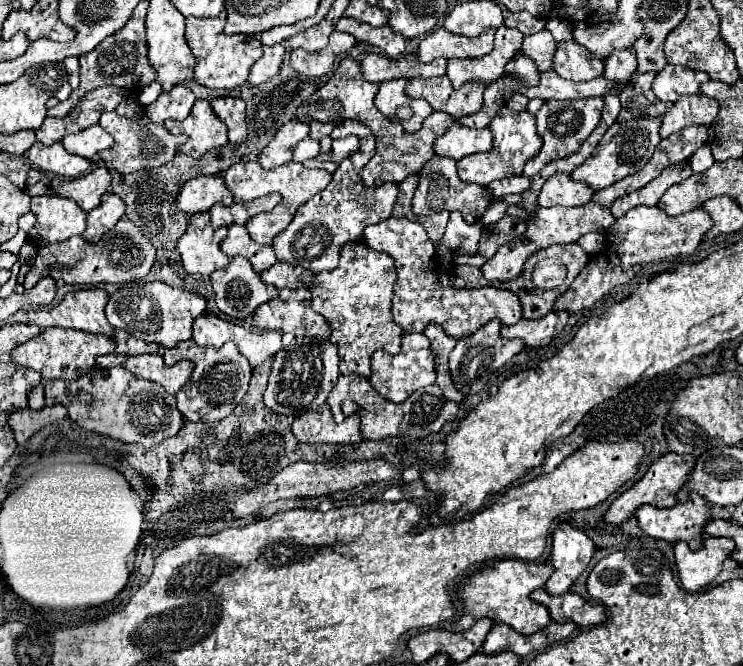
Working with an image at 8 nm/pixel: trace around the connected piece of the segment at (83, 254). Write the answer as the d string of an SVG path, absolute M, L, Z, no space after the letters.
M119 219L117 225L101 237L99 243L91 245L87 241L77 242L77 236L65 241L53 243L51 247L41 247L35 259L35 265L29 269L24 281L25 290L32 288L41 277L47 277L49 263L69 265L67 269L51 271L49 275L67 285L99 285L99 283L125 283L125 281L139 281L143 279L155 261L155 247L149 239L141 235L129 219Z

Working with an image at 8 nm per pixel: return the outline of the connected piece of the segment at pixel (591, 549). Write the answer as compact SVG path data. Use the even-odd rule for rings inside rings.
M561 523L553 533L551 561L555 573L545 583L545 591L549 591L551 595L567 593L577 577L587 569L595 551L595 543L583 531L579 531L571 523Z

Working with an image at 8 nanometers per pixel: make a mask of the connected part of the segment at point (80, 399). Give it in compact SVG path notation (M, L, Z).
M125 367L103 371L93 369L73 383L59 379L45 381L45 399L47 405L51 405L51 399L55 403L61 403L81 429L119 439L123 443L137 443L145 449L151 449L153 445L175 437L183 429L183 417L177 411L175 397L163 387L157 387L157 383L135 377Z

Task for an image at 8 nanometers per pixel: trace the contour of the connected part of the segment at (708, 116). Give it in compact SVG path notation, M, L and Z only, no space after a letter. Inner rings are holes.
M685 95L673 103L665 113L659 135L665 139L671 133L683 131L691 125L709 125L719 113L719 103L705 95Z

